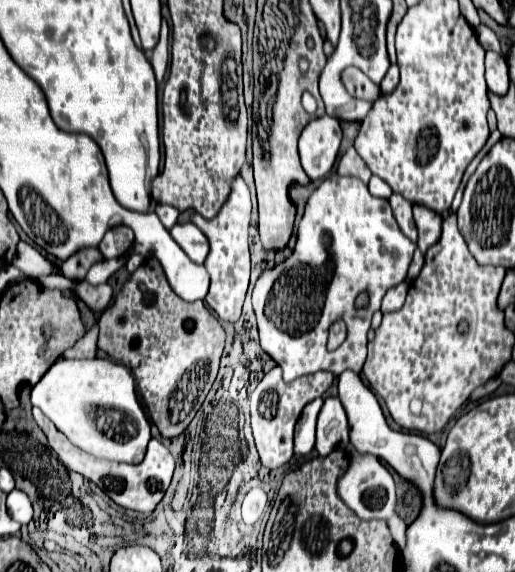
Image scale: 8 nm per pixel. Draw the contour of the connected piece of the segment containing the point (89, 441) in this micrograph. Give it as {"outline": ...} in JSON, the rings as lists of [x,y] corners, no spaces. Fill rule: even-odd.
{"outline":[[[58,359],[32,389],[32,405],[38,407],[74,445],[86,453],[120,463],[140,463],[150,441],[150,421],[138,401],[130,369],[110,359]]]}

